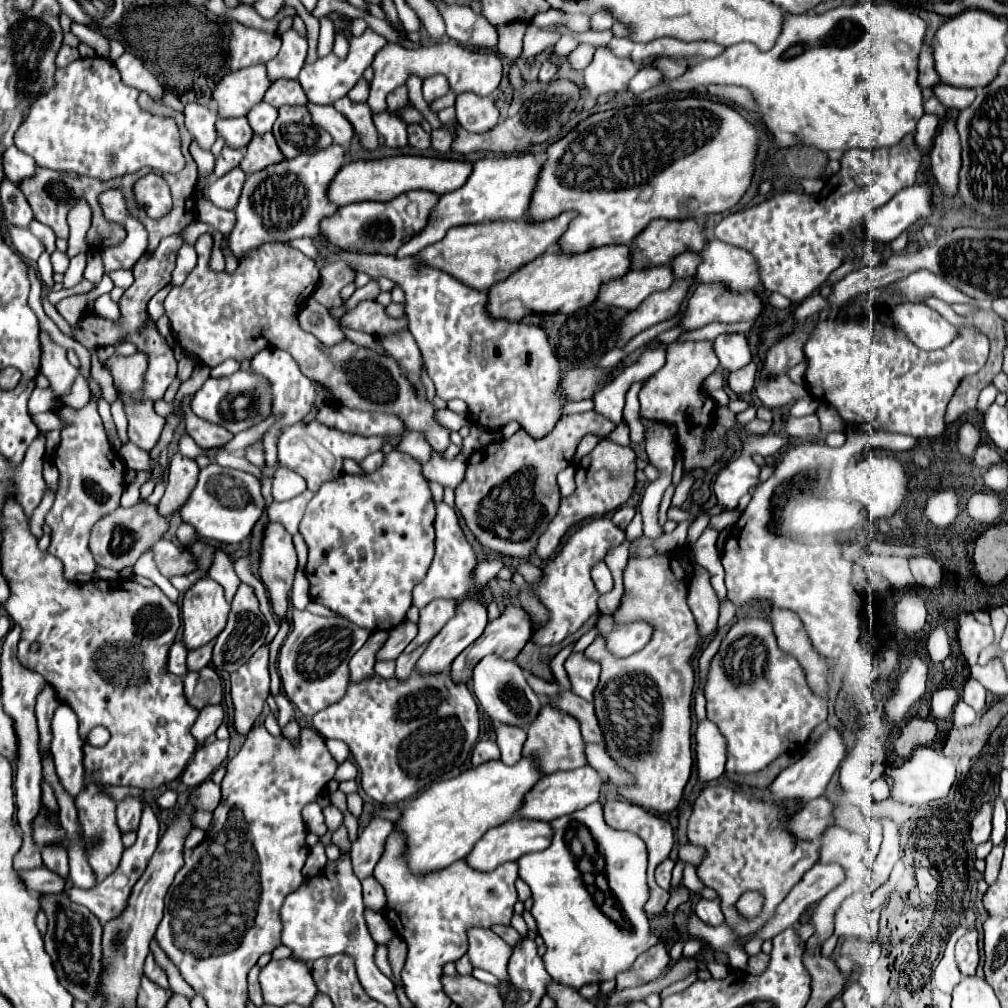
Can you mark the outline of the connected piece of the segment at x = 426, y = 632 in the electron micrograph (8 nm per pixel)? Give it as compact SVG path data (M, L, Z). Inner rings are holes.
M434 600L426 608L422 608L420 620L418 620L418 636L416 640L412 640L406 652L410 654L416 648L420 648L424 642L432 640L442 630L442 626L454 616L454 610L456 610L454 600Z

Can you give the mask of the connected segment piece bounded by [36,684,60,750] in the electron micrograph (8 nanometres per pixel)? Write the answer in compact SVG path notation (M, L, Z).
M50 684L42 688L42 692L36 698L36 720L38 720L38 730L40 730L40 748L48 750L50 748L50 718L54 710L58 708L58 696Z

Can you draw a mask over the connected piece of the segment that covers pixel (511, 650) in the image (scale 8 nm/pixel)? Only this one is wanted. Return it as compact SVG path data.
M506 608L496 620L492 620L484 634L472 642L454 662L452 662L452 668L450 668L450 678L456 682L456 684L466 684L470 678L472 678L472 670L474 666L488 654L498 654L500 658L504 660L514 660L522 648L526 646L526 642L530 640L530 618L526 618L526 612L524 610L518 610L518 608Z

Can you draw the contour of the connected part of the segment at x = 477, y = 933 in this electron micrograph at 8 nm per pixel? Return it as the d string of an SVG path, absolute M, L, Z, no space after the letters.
M482 928L470 930L468 956L476 968L488 970L496 974L500 980L510 982L510 976L506 970L510 954L512 954L512 948L492 930L482 930Z

